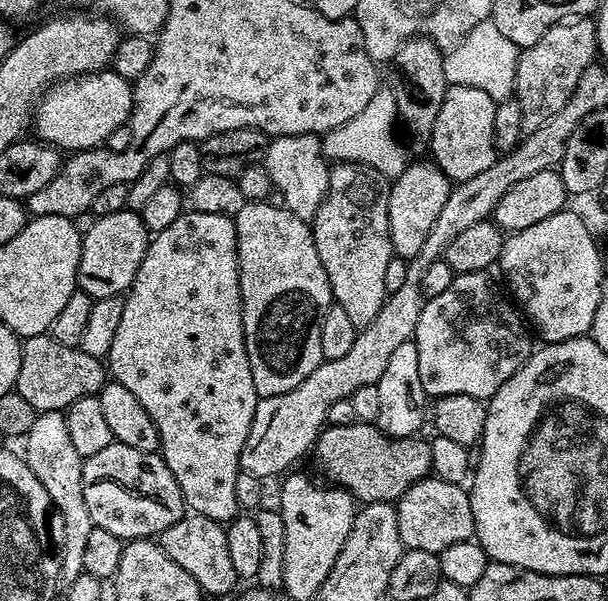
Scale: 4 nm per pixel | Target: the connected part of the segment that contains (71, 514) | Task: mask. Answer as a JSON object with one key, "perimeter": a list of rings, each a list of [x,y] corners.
{"perimeter":[[[62,412],[40,413],[25,436],[27,466],[41,479],[41,487],[49,495],[54,512],[59,512],[63,520],[63,553],[61,552],[61,573],[70,579],[83,572],[85,543],[89,540],[89,531],[93,528],[89,519],[89,507],[85,507],[83,490],[84,458],[77,455],[73,442],[69,439],[69,427]]]}

